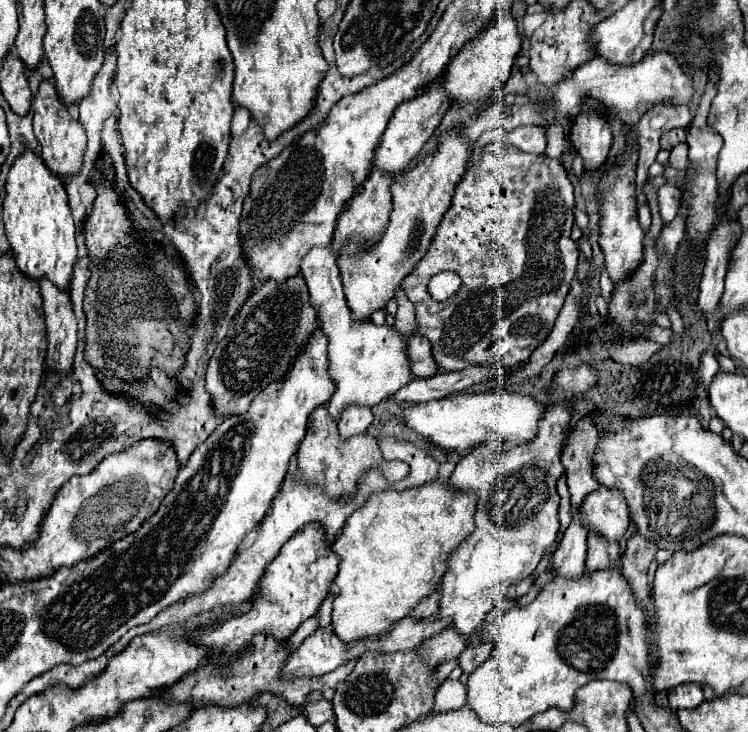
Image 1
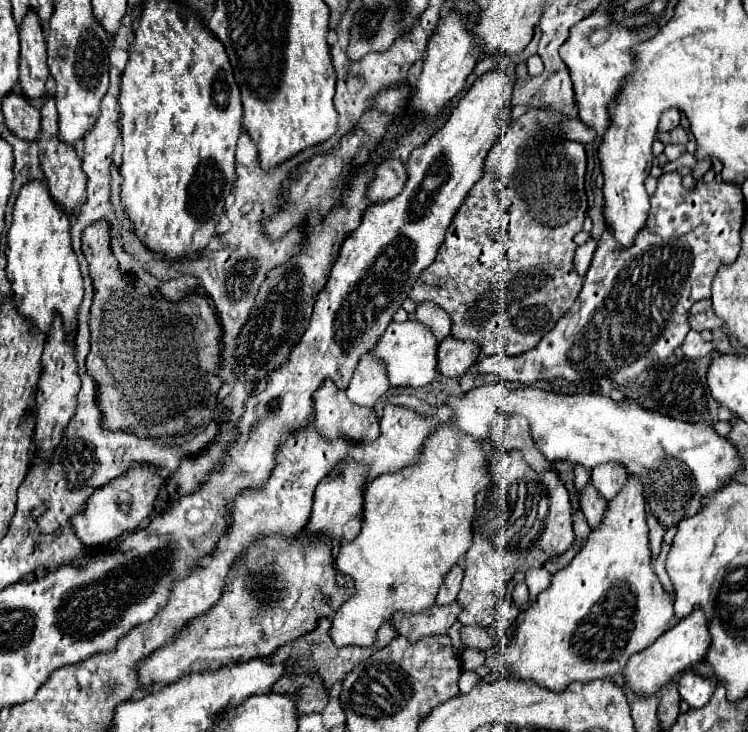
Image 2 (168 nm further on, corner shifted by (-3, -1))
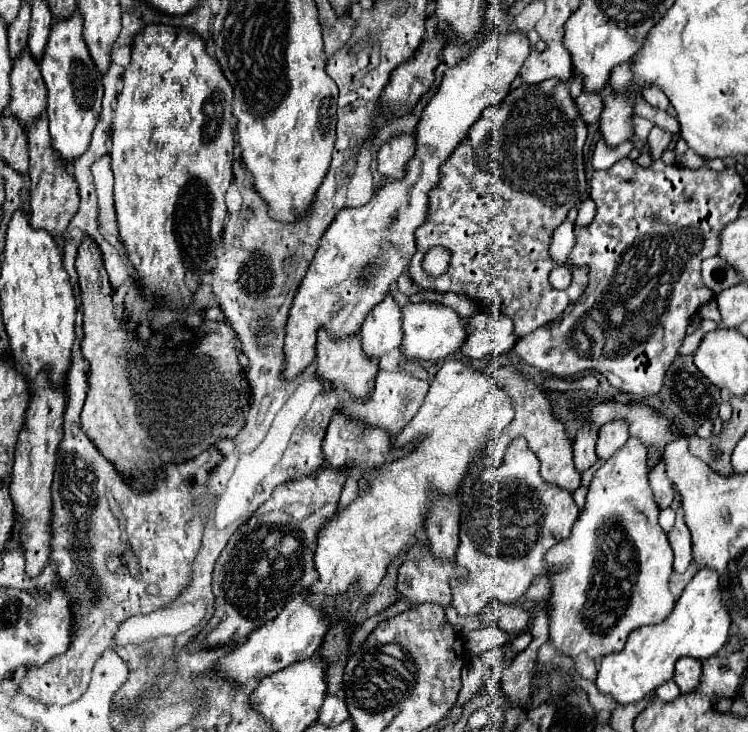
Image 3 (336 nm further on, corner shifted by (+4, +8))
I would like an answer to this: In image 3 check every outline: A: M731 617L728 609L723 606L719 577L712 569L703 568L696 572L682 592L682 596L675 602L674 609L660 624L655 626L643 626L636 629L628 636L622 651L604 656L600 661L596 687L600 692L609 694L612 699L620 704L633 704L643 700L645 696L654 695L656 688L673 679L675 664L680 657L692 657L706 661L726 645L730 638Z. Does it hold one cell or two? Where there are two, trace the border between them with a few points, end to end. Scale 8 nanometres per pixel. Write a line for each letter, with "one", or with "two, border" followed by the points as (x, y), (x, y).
A: one

